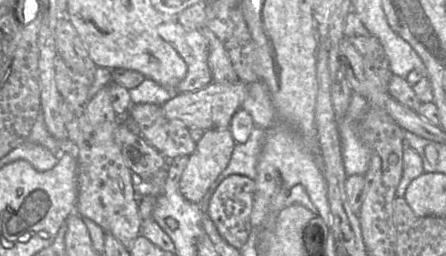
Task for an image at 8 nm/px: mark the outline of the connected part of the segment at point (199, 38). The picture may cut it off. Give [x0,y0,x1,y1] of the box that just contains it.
[157,21,213,93]

